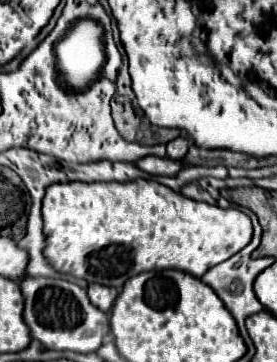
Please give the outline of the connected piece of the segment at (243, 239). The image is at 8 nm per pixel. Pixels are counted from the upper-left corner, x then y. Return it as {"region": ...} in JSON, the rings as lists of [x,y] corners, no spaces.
{"region":[[[133,180],[133,182],[67,182],[53,184],[47,188],[43,198],[43,234],[47,240],[45,258],[49,264],[65,274],[117,290],[135,274],[149,270],[185,270],[201,278],[209,268],[225,262],[241,248],[251,242],[251,220],[235,210],[223,210],[207,202],[185,198],[183,194],[155,182],[155,180]]]}

